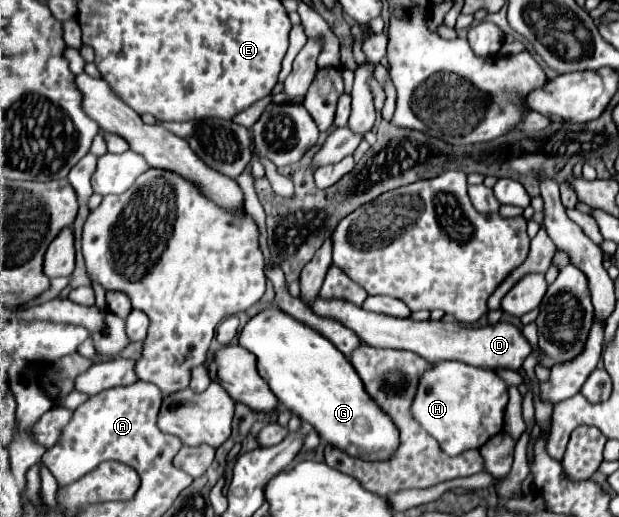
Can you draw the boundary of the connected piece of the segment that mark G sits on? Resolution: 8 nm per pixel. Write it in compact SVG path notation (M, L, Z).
M269 305L249 319L239 335L239 345L257 357L257 371L279 403L299 415L301 421L311 423L325 443L369 461L383 461L393 455L399 445L397 427L367 395L347 357L319 331Z

